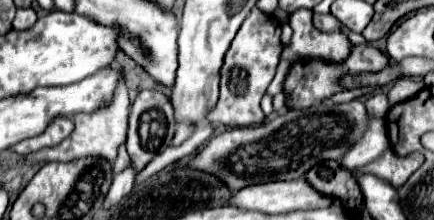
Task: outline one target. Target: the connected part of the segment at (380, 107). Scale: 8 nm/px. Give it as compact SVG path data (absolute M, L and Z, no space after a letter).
M374 93L370 97L370 103L366 105L366 109L368 109L370 117L386 117L386 113L390 109L390 101L388 101L386 93Z

